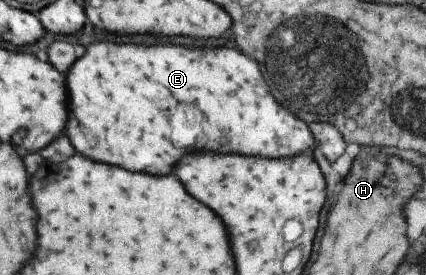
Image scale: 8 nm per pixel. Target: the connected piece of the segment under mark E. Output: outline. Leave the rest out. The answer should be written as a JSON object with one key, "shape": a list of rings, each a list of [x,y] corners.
{"shape":[[[89,44],[81,58],[65,74],[67,122],[65,136],[75,152],[121,166],[131,172],[169,174],[171,166],[187,150],[211,150],[221,154],[253,154],[265,158],[310,153],[315,140],[308,124],[287,112],[268,91],[257,63],[239,50],[183,48],[169,44]]]}

